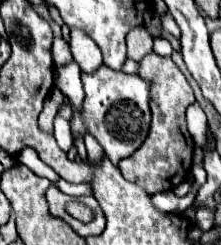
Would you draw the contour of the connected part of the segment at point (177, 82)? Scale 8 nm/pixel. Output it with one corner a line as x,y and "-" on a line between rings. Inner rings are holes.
156,53
146,55
140,61
138,75
146,81
152,81
152,101
150,101
152,125
142,147
128,159
122,159
118,167
124,179
138,183
138,187
142,187
148,193
160,193
186,181
188,171
192,167
194,141
190,139
186,127
186,107
194,103
194,93
186,77
170,57
160,57

